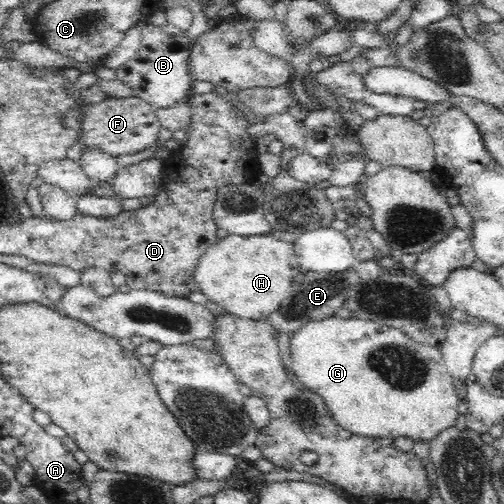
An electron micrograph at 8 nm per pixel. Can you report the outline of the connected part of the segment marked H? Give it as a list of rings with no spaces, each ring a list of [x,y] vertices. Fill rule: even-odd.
[[[270,234],[228,235],[218,239],[198,262],[195,282],[207,300],[226,309],[226,314],[265,320],[290,294],[294,280],[302,274],[293,243]]]

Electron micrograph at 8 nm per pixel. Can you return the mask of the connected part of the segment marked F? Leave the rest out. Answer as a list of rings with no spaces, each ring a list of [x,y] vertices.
[[[135,95],[125,98],[106,97],[103,101],[88,108],[81,123],[80,140],[86,150],[102,150],[113,158],[121,155],[136,154],[148,150],[157,142],[162,129],[154,107]]]

